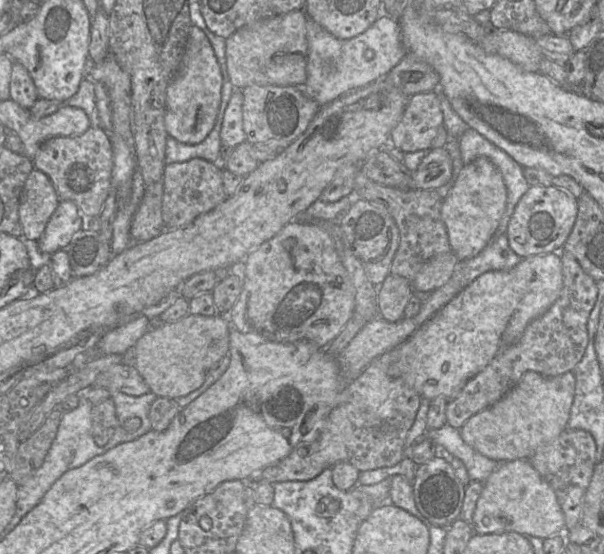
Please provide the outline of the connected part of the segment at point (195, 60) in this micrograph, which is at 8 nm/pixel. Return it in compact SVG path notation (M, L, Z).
M191 26L181 62L166 89L164 121L169 137L184 144L197 144L207 137L218 114L222 83L220 65L208 38Z

